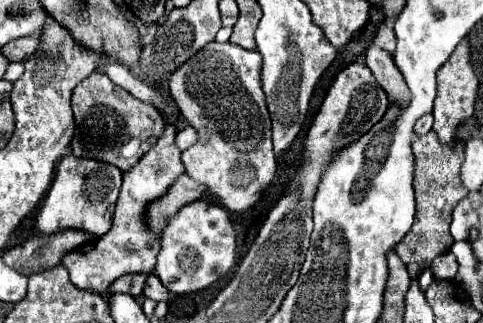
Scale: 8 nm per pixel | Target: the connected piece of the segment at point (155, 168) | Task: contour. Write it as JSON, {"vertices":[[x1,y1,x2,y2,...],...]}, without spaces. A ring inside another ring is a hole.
{"vertices":[[166,124,164,134,158,138,156,146,148,150,134,164,130,172,124,172,124,182,122,182,122,190,118,196,114,224,110,232,102,240,98,238,98,240,86,242,84,246,68,252,62,258,62,264,68,268,70,280,74,286,82,290,106,294,110,284,124,274,152,274,154,272,162,238,160,234,150,232,146,224,146,210,154,200,158,200,160,196,168,192,168,188,176,182,180,174,186,172,182,158,180,158,180,150,176,150,176,144,174,144,176,132,178,130,174,126]]}

